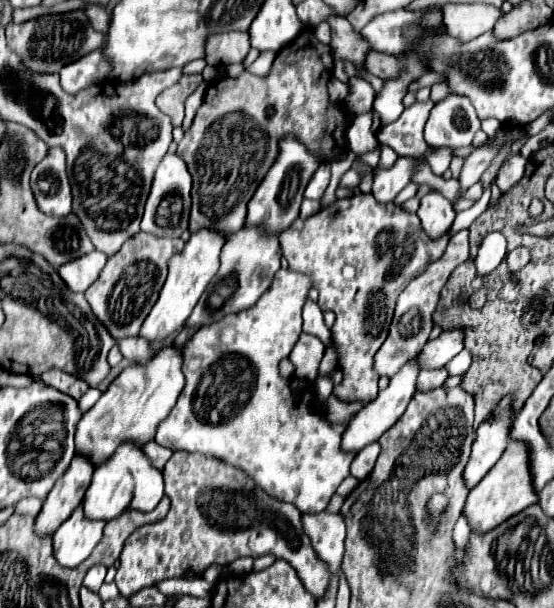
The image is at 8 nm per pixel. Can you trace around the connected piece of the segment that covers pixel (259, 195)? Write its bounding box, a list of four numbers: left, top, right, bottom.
[247,135,321,233]

